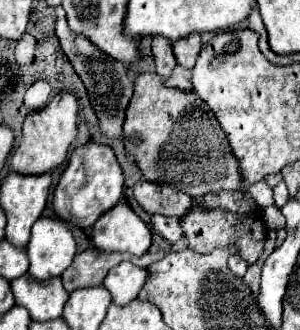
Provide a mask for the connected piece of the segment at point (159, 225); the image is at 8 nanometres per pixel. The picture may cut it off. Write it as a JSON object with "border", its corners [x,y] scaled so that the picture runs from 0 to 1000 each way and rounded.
{"border":[[[510,652],[503,664],[510,676],[510,694],[550,718],[563,736],[583,736],[597,718],[603,718],[603,658],[543,658],[543,652]]]}

